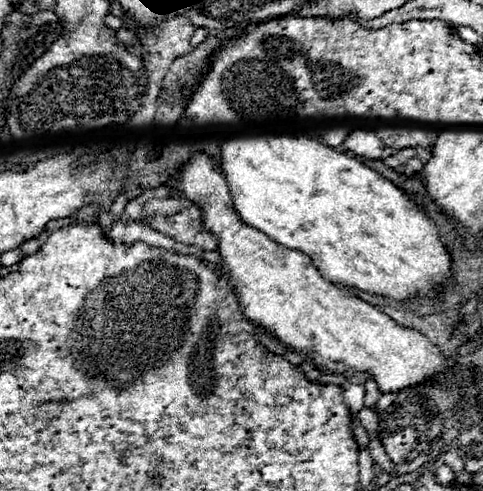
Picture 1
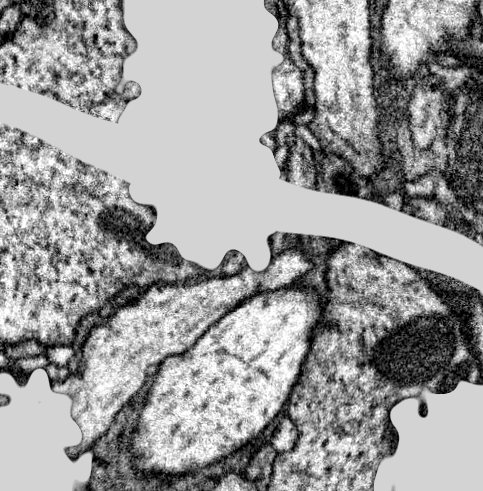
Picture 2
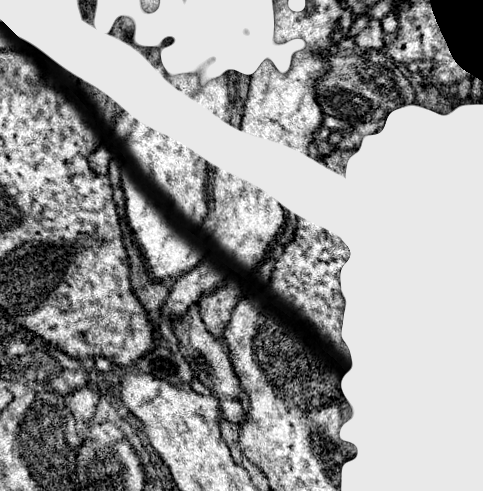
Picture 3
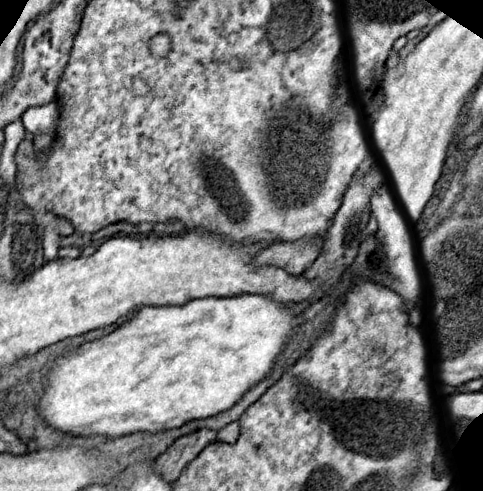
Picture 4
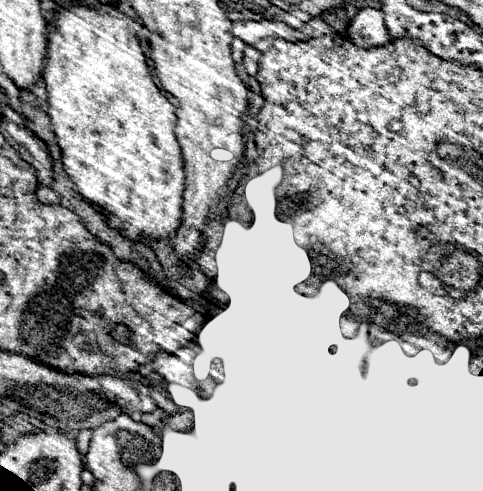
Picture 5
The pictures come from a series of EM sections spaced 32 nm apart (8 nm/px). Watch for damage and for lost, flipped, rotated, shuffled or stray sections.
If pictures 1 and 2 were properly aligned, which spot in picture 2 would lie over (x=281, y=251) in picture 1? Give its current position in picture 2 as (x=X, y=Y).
(x=200, y=328)

